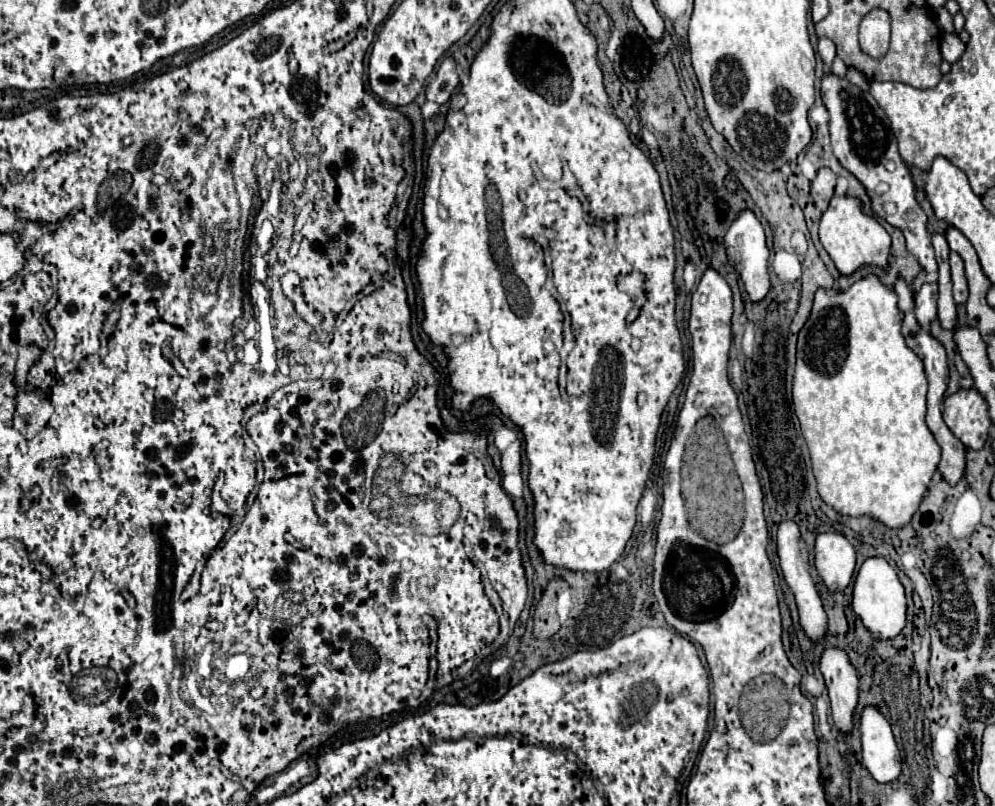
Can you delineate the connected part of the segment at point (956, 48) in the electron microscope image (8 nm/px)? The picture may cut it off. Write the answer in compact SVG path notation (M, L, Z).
M954 33L944 35L940 44L941 55L948 63L956 63L964 53L964 43Z

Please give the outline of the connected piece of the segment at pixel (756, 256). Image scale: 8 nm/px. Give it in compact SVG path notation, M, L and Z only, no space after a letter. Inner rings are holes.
M742 209L738 213L738 217L732 221L732 225L730 225L730 229L728 229L726 237L724 237L724 245L726 245L728 261L740 273L750 299L752 301L762 301L766 297L768 289L770 289L770 279L768 279L768 255L770 255L770 251L766 247L764 227L750 209Z

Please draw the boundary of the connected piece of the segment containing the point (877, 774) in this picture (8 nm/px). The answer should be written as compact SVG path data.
M864 707L860 713L862 757L864 767L878 783L892 783L902 769L900 751L896 747L892 727L876 707Z

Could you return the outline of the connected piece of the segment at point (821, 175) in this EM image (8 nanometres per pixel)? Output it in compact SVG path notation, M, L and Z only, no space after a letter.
M822 167L818 169L818 175L816 179L812 181L812 199L814 199L814 205L824 211L830 203L830 197L834 195L834 185L836 185L836 175L828 169L828 167Z

